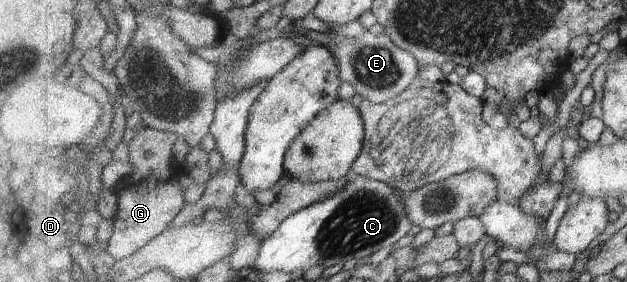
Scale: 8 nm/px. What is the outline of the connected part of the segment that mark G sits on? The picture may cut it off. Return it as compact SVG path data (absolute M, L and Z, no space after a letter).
M146 128L136 130L135 137L130 141L130 159L135 170L116 187L119 208L113 220L114 236L108 243L110 255L114 254L117 261L135 254L163 234L187 206L184 202L186 191L179 184L179 178L186 172L174 160L172 150L179 137L166 130Z

